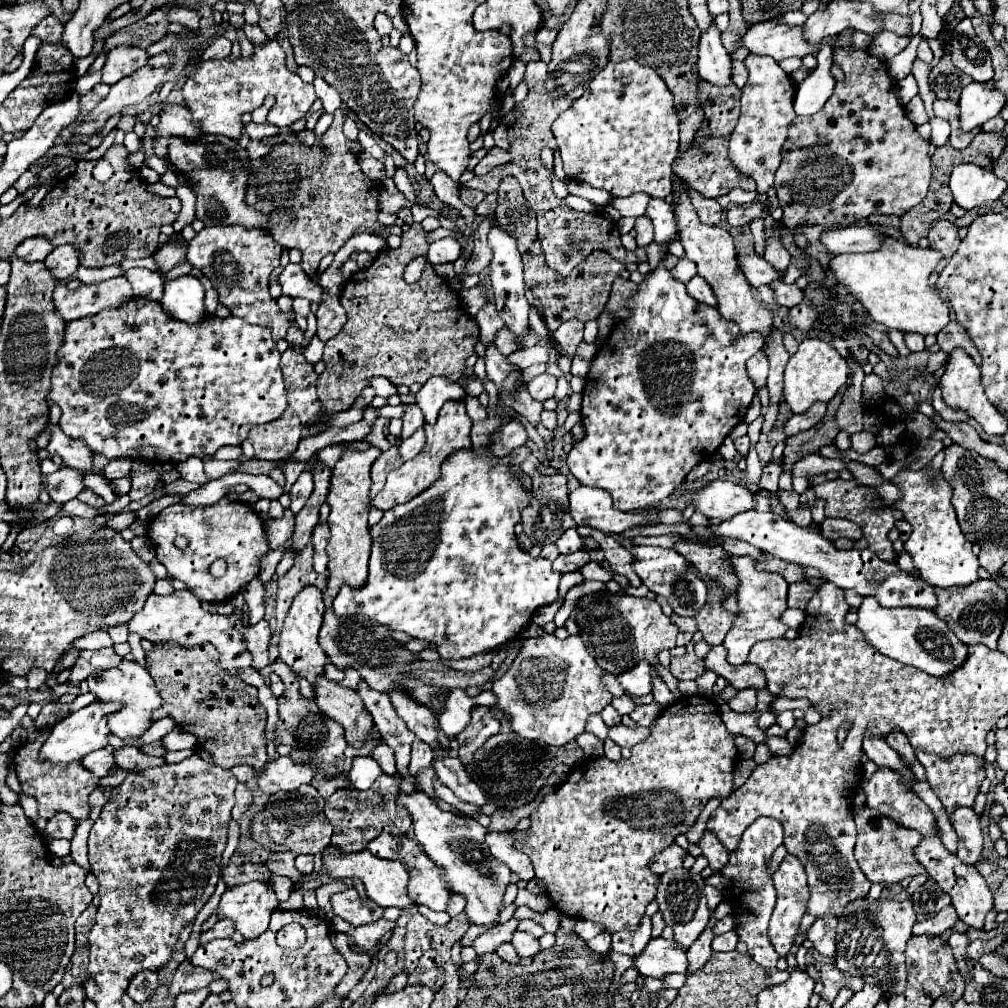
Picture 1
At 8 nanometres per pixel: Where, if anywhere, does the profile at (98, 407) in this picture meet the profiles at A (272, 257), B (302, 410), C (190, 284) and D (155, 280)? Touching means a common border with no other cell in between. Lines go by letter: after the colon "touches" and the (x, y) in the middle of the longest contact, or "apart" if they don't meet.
A: touches (256, 324)
B: touches (286, 399)
C: touches (177, 318)
D: touches (148, 299)

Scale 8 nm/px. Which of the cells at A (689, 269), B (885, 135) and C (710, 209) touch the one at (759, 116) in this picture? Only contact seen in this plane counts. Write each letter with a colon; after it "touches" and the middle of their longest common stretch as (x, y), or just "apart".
A: apart
B: touches (782, 151)
C: apart

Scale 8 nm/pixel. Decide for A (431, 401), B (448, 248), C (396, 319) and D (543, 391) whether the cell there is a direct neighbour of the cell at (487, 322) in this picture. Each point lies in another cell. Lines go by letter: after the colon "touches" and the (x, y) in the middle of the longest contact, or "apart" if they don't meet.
A: apart
B: apart
C: touches (478, 327)
D: apart

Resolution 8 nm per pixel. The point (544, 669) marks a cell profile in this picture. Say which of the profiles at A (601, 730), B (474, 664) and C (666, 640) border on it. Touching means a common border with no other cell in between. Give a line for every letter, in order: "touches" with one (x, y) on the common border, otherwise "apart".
A: touches (589, 718)
B: apart
C: touches (591, 653)

